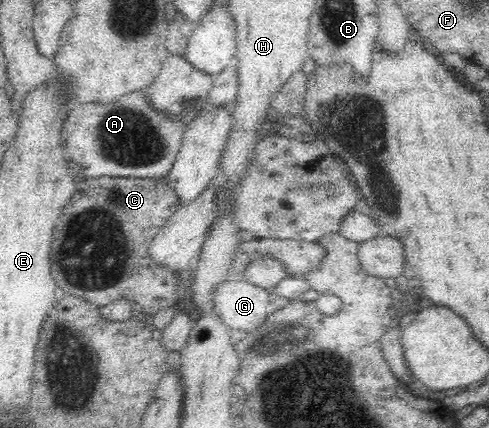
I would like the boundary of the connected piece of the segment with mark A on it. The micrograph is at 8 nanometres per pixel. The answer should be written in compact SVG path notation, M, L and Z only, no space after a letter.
M141 92L126 94L111 104L83 103L72 106L61 126L68 162L76 176L91 178L167 178L185 134L183 121L153 112Z

